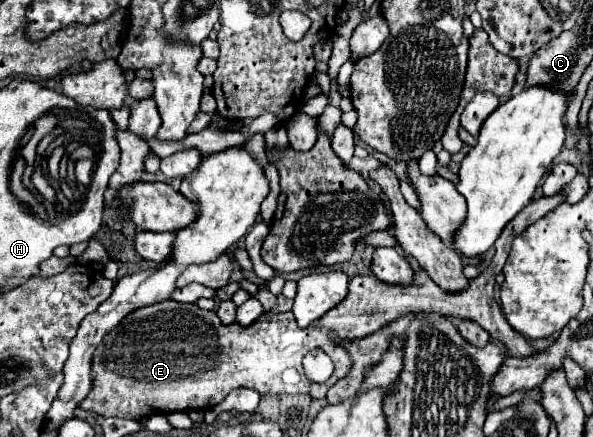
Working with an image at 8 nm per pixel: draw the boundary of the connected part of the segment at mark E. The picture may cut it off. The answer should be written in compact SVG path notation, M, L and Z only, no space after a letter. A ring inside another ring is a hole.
M563 193L533 199L503 229L503 235L495 243L491 265L471 281L467 291L461 291L459 295L447 295L447 291L441 291L441 287L429 279L425 269L415 271L413 283L409 285L391 285L375 279L375 275L357 275L349 281L349 295L305 329L295 323L291 311L279 315L263 313L253 325L241 327L237 323L221 325L215 311L203 311L195 303L175 303L167 299L139 307L109 331L95 349L91 359L93 387L79 407L121 419L143 419L151 413L207 411L219 405L237 387L255 389L261 395L307 393L313 399L325 399L329 387L343 379L351 369L349 353L331 341L331 333L343 341L363 339L407 313L439 313L443 317L469 319L485 329L491 339L503 343L509 357L531 357L537 349L521 333L513 331L493 297L495 275L501 273L505 265L511 239L563 201ZM313 349L323 349L335 363L335 371L325 383L313 383L303 373L301 361Z

